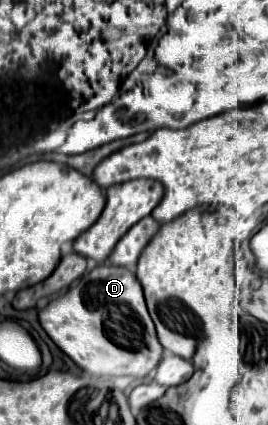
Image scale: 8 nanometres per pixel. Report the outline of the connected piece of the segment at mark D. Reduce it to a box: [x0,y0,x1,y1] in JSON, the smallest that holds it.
[39,265,163,379]

